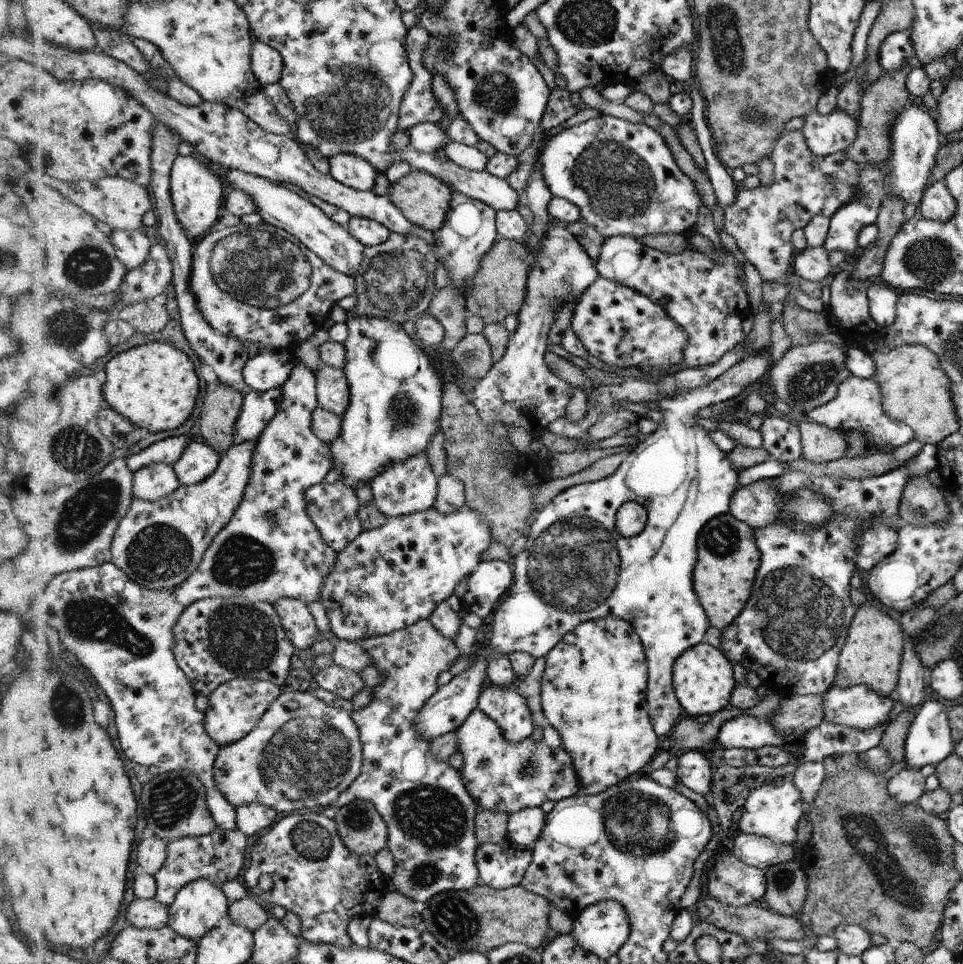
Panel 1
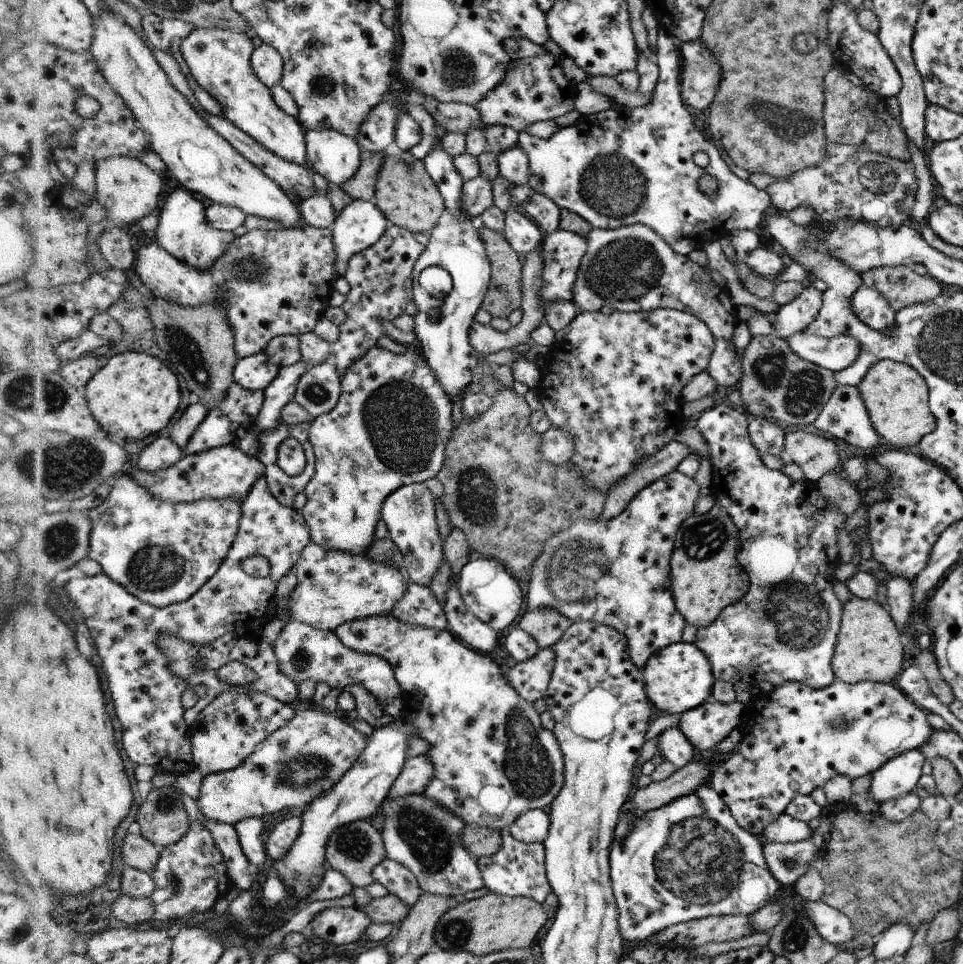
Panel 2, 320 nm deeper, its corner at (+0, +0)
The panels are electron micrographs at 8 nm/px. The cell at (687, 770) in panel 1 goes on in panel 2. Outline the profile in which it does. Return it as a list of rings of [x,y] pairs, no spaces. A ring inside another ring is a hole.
[[[678,727],[668,728],[657,736],[659,750],[666,761],[674,764],[676,769],[686,767],[694,758],[694,748],[689,738]]]

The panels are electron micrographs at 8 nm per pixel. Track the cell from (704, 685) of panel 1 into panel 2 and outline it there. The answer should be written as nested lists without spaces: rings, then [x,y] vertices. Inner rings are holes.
[[[684,640],[666,647],[654,655],[644,668],[645,684],[651,704],[658,708],[660,714],[678,713],[701,707],[711,699],[716,678],[712,662],[696,644]]]

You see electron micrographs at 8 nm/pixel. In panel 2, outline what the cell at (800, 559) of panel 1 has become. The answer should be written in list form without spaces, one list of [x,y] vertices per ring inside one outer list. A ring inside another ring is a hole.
[[[717,404],[708,411],[697,416],[693,420],[693,425],[698,427],[700,434],[706,440],[708,448],[710,448],[710,458],[712,458],[712,478],[713,478],[713,491],[711,496],[715,502],[720,502],[720,506],[728,512],[728,516],[733,518],[736,522],[737,528],[742,535],[740,544],[740,554],[738,561],[742,568],[749,574],[750,586],[749,592],[737,603],[727,607],[717,620],[709,627],[702,627],[696,632],[696,644],[698,648],[706,654],[706,657],[712,662],[713,674],[716,680],[724,680],[729,684],[735,685],[738,682],[747,682],[752,686],[757,685],[762,681],[769,682],[773,687],[784,686],[789,682],[800,682],[806,684],[809,688],[827,688],[836,680],[836,674],[833,672],[832,663],[833,656],[836,654],[836,647],[838,641],[838,628],[840,628],[840,614],[842,614],[842,604],[838,602],[838,598],[834,596],[832,588],[836,582],[836,568],[840,564],[838,558],[838,548],[836,548],[836,530],[844,524],[844,514],[842,510],[838,510],[836,506],[828,504],[826,498],[820,494],[816,483],[805,480],[793,481],[792,478],[786,476],[780,470],[771,470],[762,462],[756,446],[749,434],[749,422],[751,417],[747,413],[738,412],[736,408],[731,405]]]

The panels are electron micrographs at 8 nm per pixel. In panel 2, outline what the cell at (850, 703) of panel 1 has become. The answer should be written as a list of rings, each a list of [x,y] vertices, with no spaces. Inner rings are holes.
[[[835,680],[830,687],[827,688],[809,688],[806,684],[800,682],[789,682],[784,686],[776,686],[772,688],[772,692],[761,692],[758,696],[752,698],[748,706],[745,706],[744,719],[742,726],[738,731],[744,734],[744,739],[737,745],[735,752],[722,763],[712,767],[713,774],[709,779],[708,784],[712,785],[714,791],[722,798],[722,801],[728,806],[732,816],[737,820],[737,825],[740,825],[748,833],[753,836],[761,837],[761,833],[765,831],[778,816],[785,814],[788,811],[789,805],[799,795],[811,795],[818,788],[822,788],[822,784],[829,783],[838,774],[848,776],[850,780],[861,779],[862,776],[872,775],[878,768],[885,766],[894,756],[901,756],[902,752],[920,749],[925,744],[930,744],[933,739],[935,729],[930,726],[930,722],[926,720],[928,712],[921,709],[920,706],[909,700],[909,697],[896,688],[892,683],[876,683],[865,681],[862,683],[849,684],[845,681]]]

